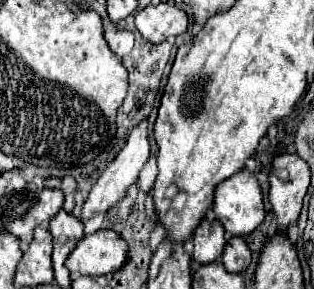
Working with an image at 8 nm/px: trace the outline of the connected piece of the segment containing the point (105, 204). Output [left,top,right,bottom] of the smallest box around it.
[82,121,150,221]

